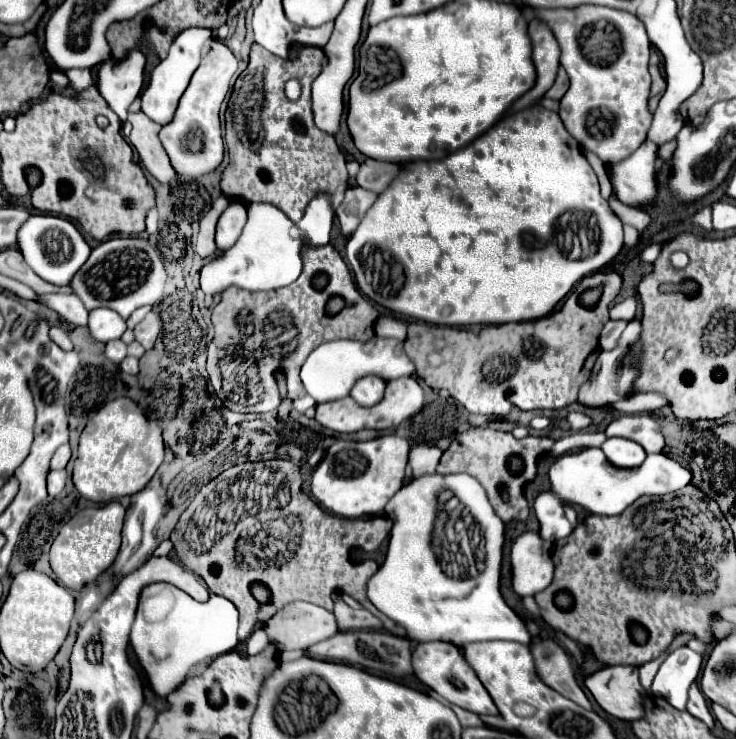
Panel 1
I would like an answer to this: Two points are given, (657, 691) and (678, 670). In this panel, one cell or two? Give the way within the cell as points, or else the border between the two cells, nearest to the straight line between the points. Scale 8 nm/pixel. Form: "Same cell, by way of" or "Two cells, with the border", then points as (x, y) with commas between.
Same cell, by way of (665, 679)

